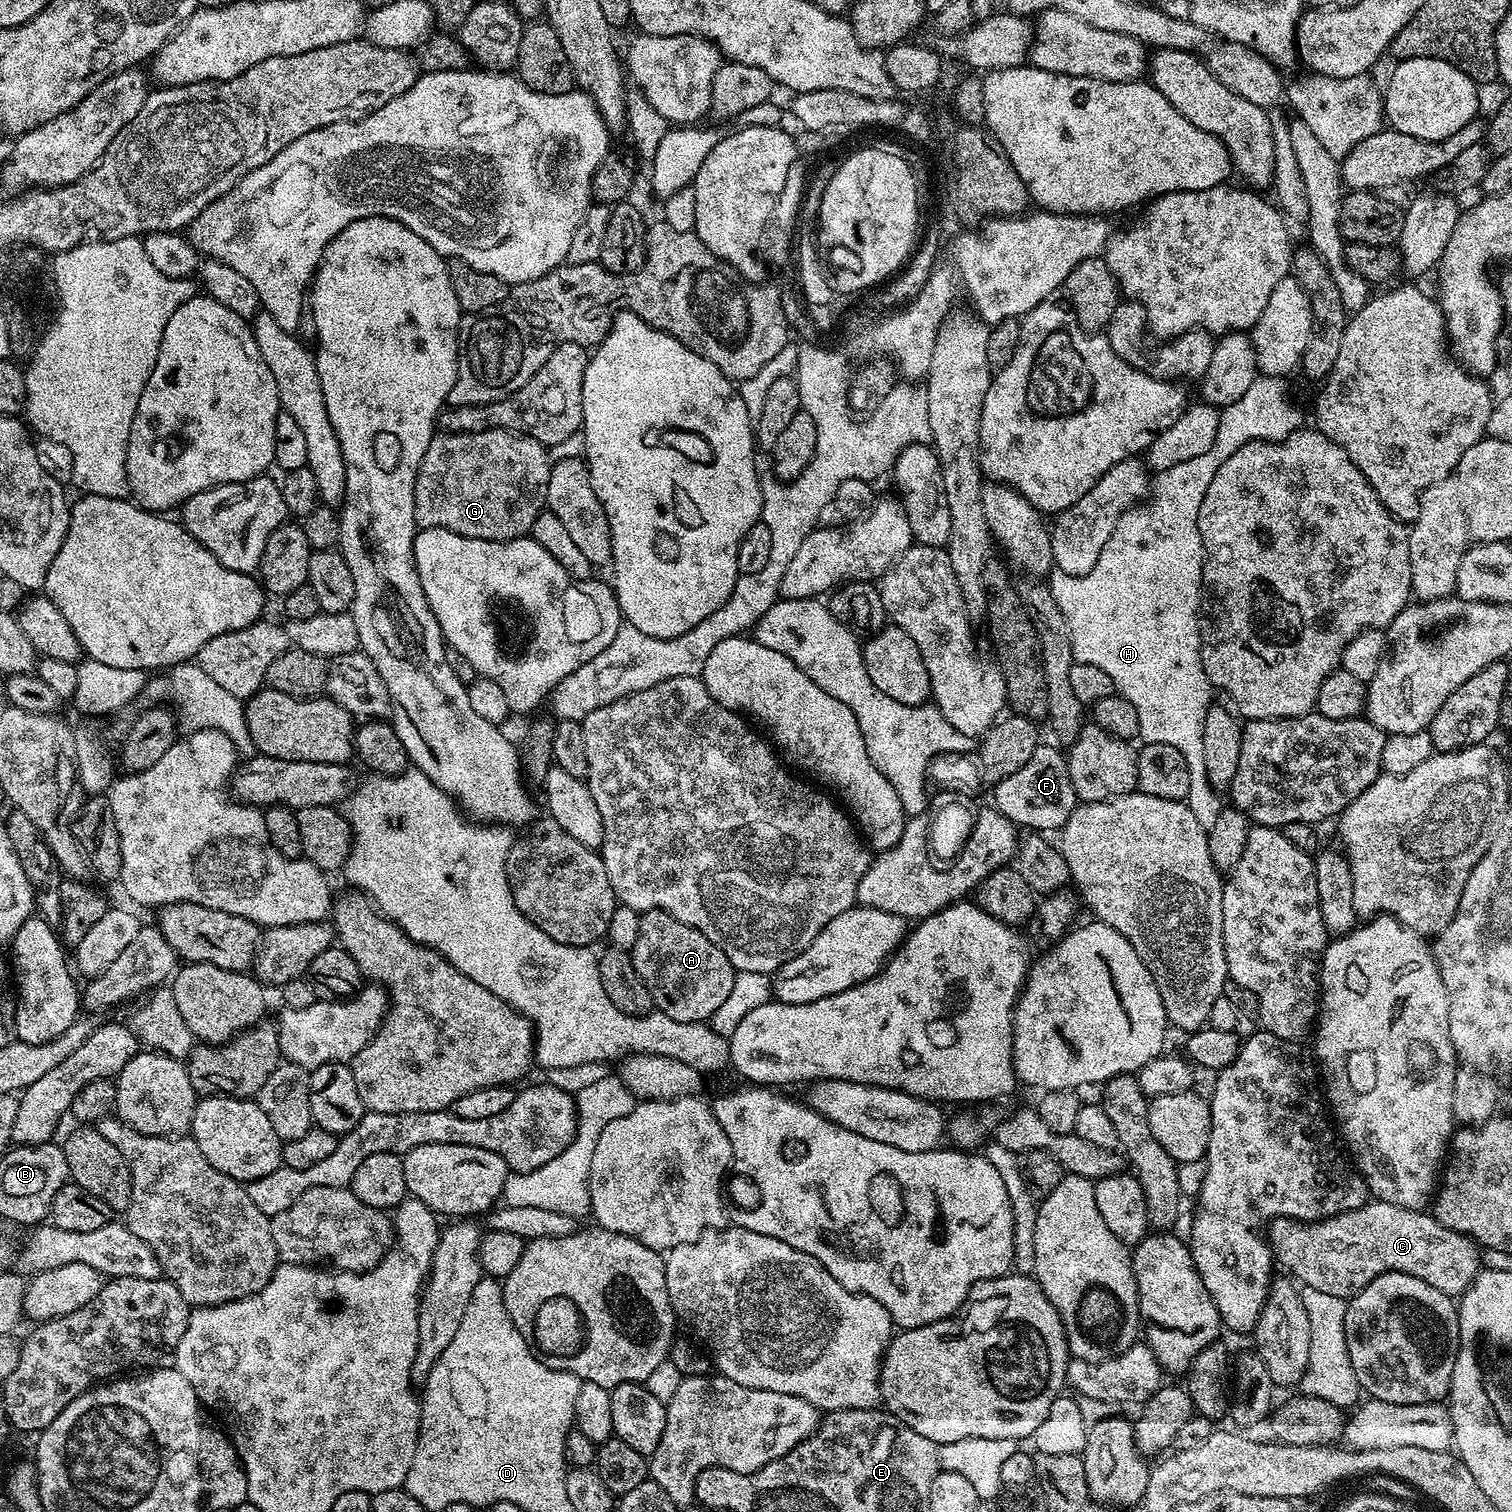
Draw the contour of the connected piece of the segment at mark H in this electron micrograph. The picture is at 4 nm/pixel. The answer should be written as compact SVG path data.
M1257 375L1250 390L1246 390L1246 394L1242 394L1242 398L1238 398L1238 402L1230 402L1230 406L1226 406L1220 412L1216 441L1210 450L1206 450L1206 454L1198 454L1198 458L1190 458L1190 462L1178 462L1178 466L1170 466L1164 472L1155 473L1150 484L1150 499L1147 502L1140 502L1127 508L1122 514L1122 518L1118 518L1118 526L1114 526L1114 534L1110 534L1110 542L1106 542L1102 554L1098 554L1098 562L1094 562L1094 570L1090 570L1090 574L1075 576L1056 570L1046 580L1048 587L1052 589L1054 594L1054 602L1058 602L1058 606L1062 610L1062 614L1066 614L1066 622L1070 626L1073 661L1077 664L1090 662L1090 666L1098 666L1105 674L1110 674L1116 692L1126 697L1134 705L1134 710L1138 710L1139 739L1144 744L1174 746L1174 750L1178 750L1181 752L1182 758L1186 758L1186 766L1190 770L1190 794L1186 803L1190 814L1194 814L1194 818L1198 818L1198 826L1202 826L1205 830L1214 826L1222 807L1222 801L1220 801L1221 793L1214 786L1210 786L1210 778L1206 778L1206 765L1202 755L1202 722L1206 722L1206 710L1211 708L1214 703L1214 689L1206 678L1200 657L1204 547L1202 546L1202 538L1198 534L1198 510L1202 506L1202 498L1206 498L1206 486L1210 486L1210 478L1214 478L1218 466L1222 466L1222 462L1226 462L1226 458L1230 458L1230 454L1234 454L1234 450L1246 446L1252 440L1285 440L1287 436L1301 427L1300 412L1288 401L1288 388L1284 383L1285 381L1278 376Z

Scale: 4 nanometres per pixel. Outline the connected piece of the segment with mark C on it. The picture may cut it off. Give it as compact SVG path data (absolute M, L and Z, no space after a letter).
M1373 1199L1361 1208L1322 1220L1294 1220L1279 1216L1266 1228L1272 1255L1289 1268L1301 1285L1326 1294L1351 1298L1387 1272L1405 1272L1430 1282L1442 1294L1459 1298L1481 1271L1481 1249L1476 1241L1442 1226L1424 1210L1394 1206Z

